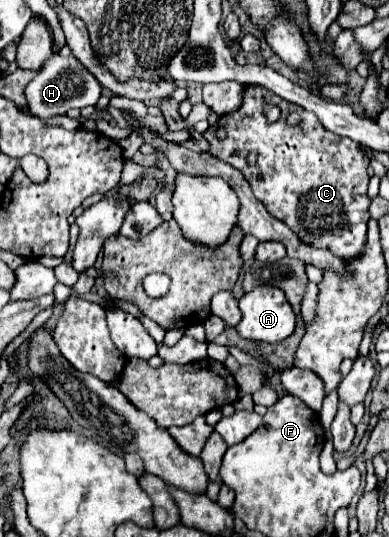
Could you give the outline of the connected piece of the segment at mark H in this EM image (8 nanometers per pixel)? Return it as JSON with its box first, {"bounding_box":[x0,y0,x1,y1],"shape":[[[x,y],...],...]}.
{"bounding_box":[26,54,100,118],"shape":[[[54,54],[44,62],[40,68],[40,74],[28,84],[26,88],[26,100],[30,106],[30,112],[38,118],[50,118],[56,114],[66,114],[70,108],[84,108],[84,106],[96,106],[100,98],[100,82],[88,74],[88,70],[70,54],[70,56],[60,56]]]}

